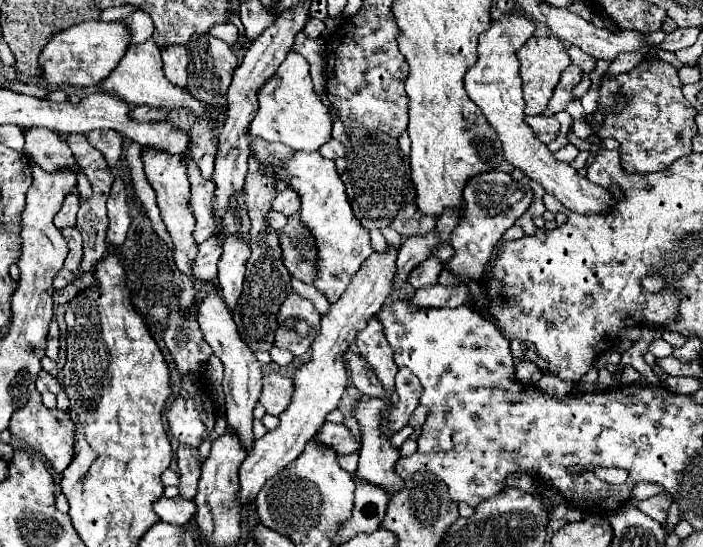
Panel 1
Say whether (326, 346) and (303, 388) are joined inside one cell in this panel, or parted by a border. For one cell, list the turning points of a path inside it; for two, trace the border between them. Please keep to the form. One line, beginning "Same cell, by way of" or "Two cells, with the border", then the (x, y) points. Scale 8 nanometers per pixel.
Same cell, by way of (325, 374)

